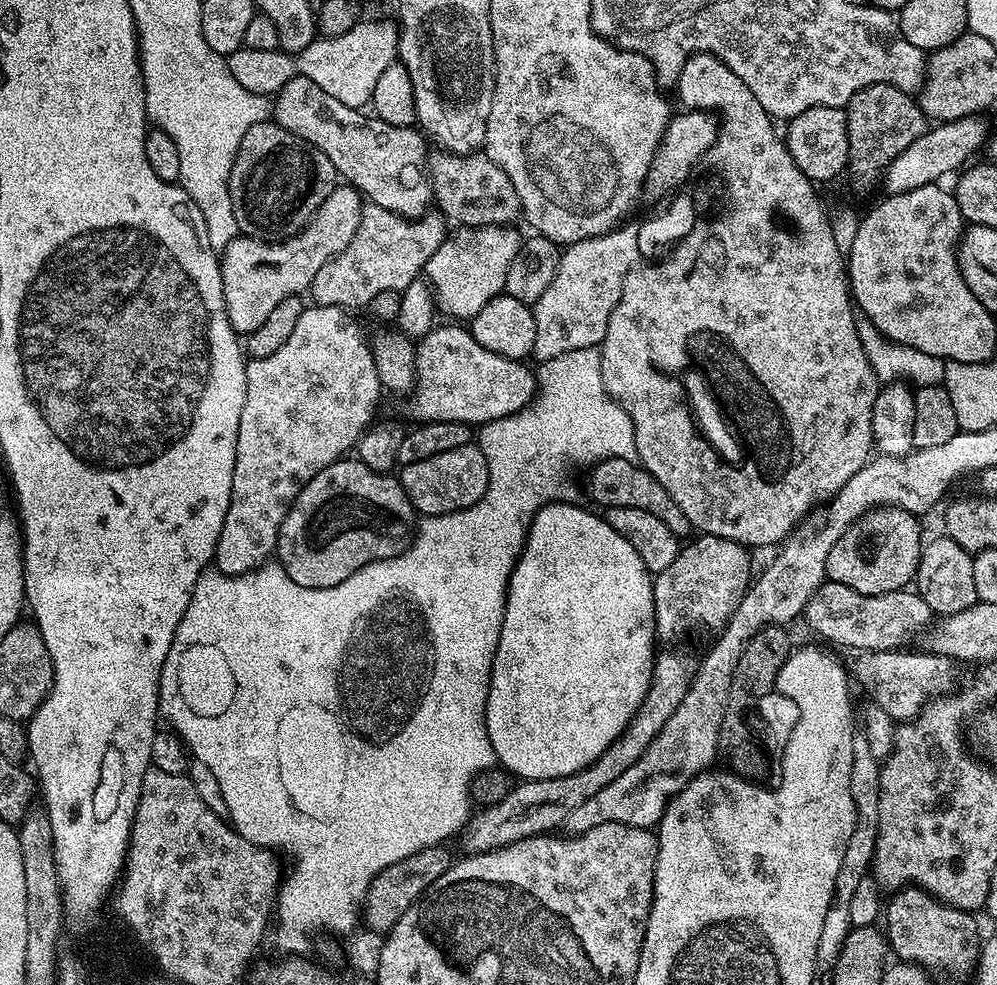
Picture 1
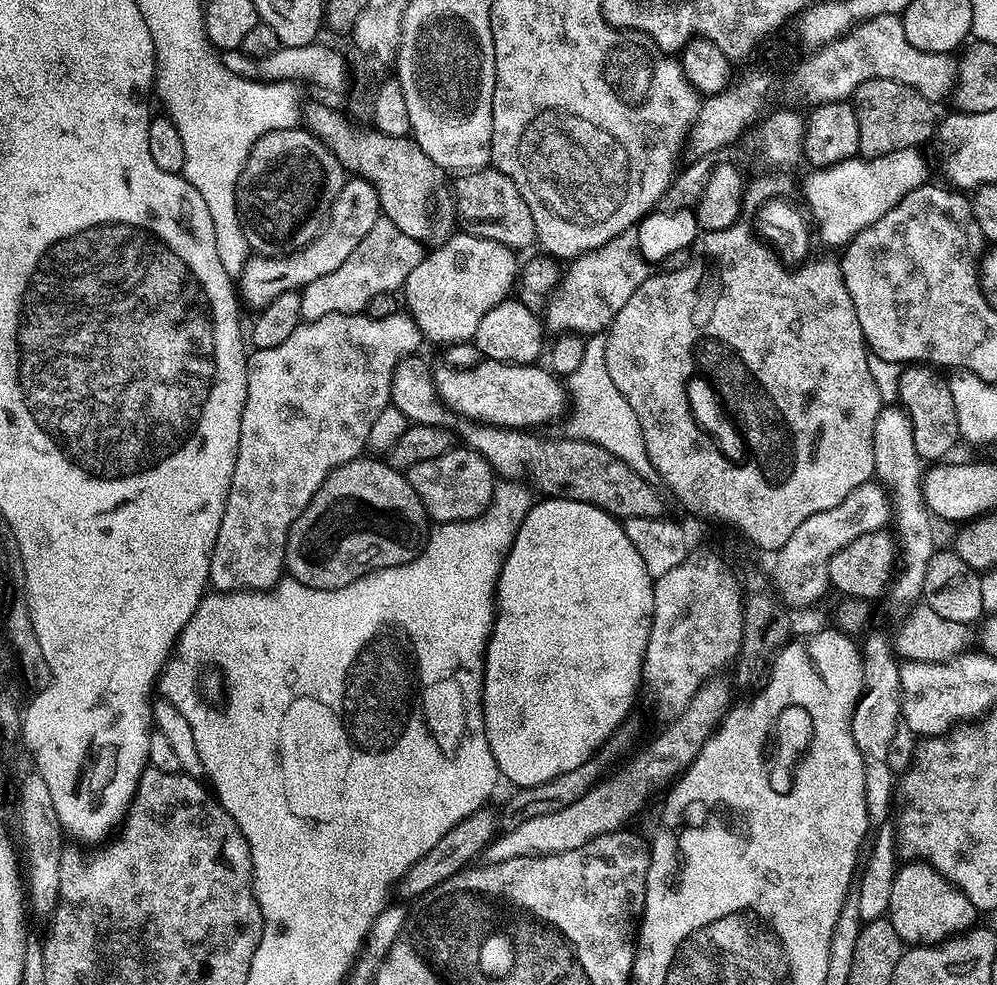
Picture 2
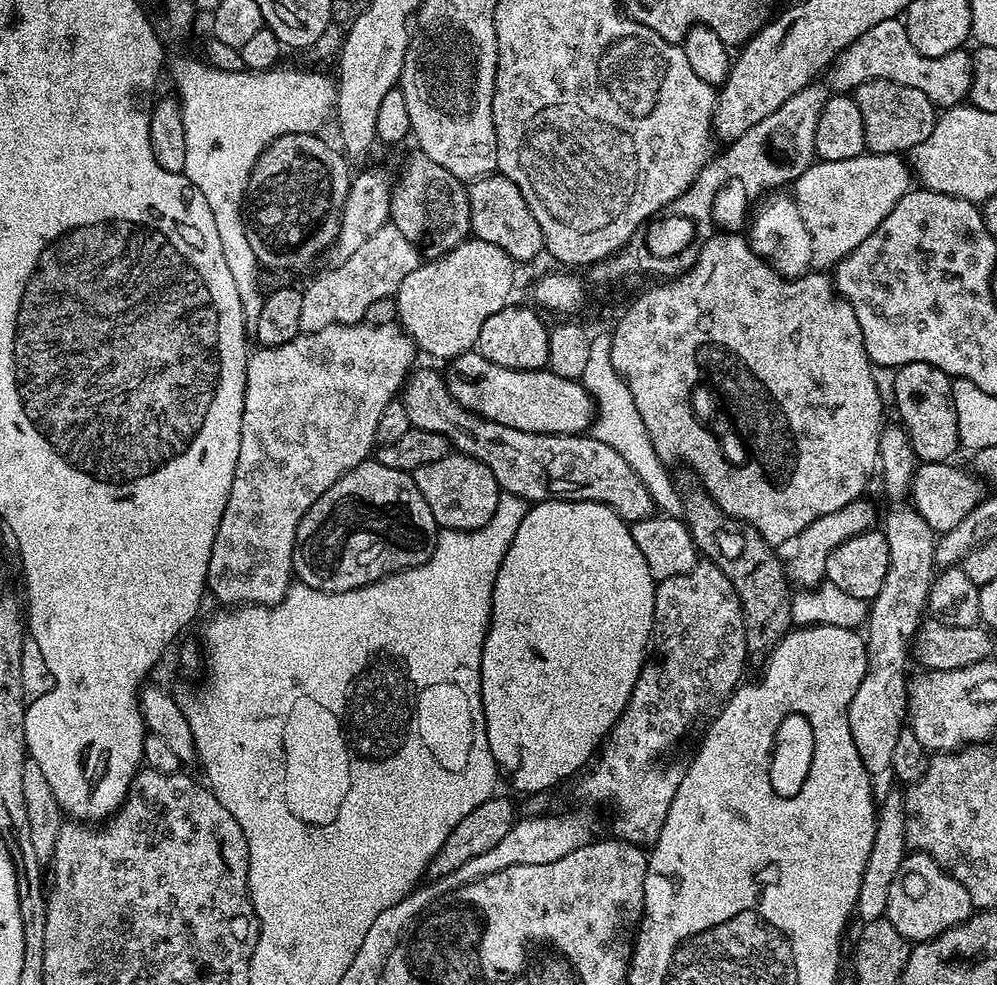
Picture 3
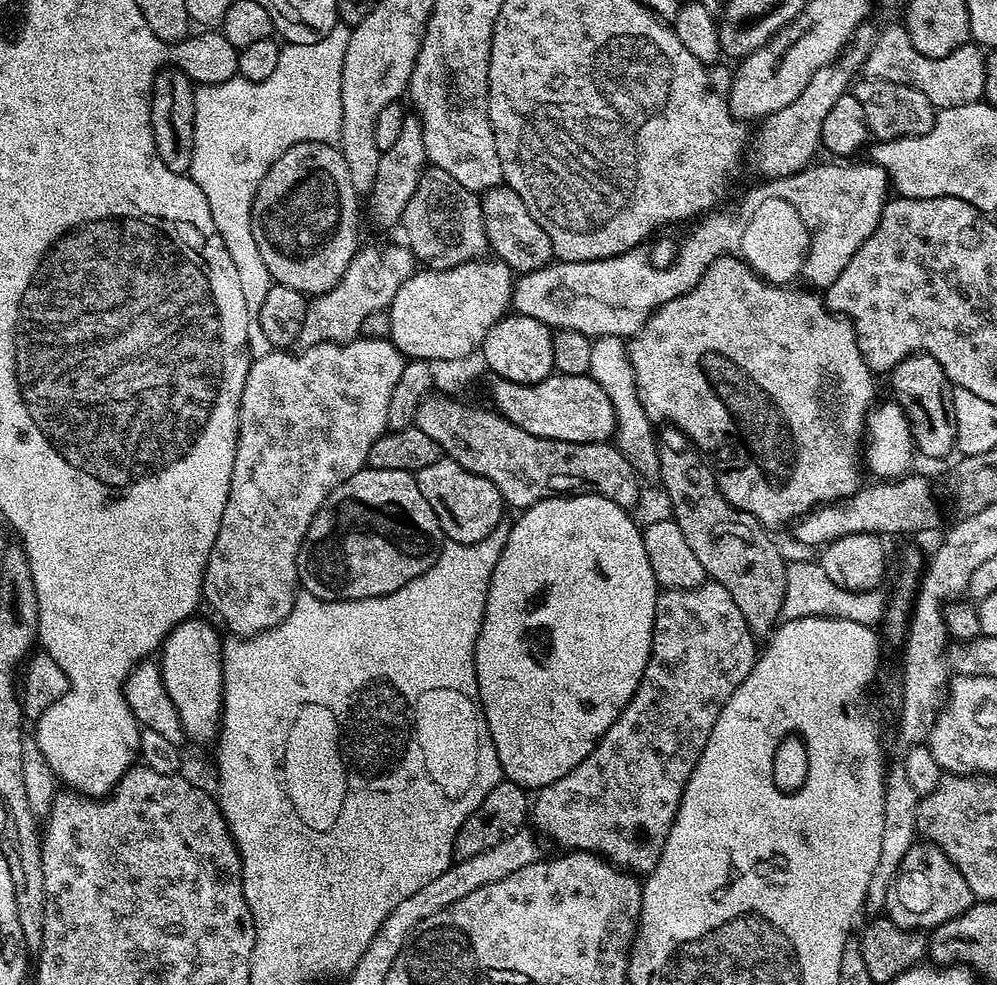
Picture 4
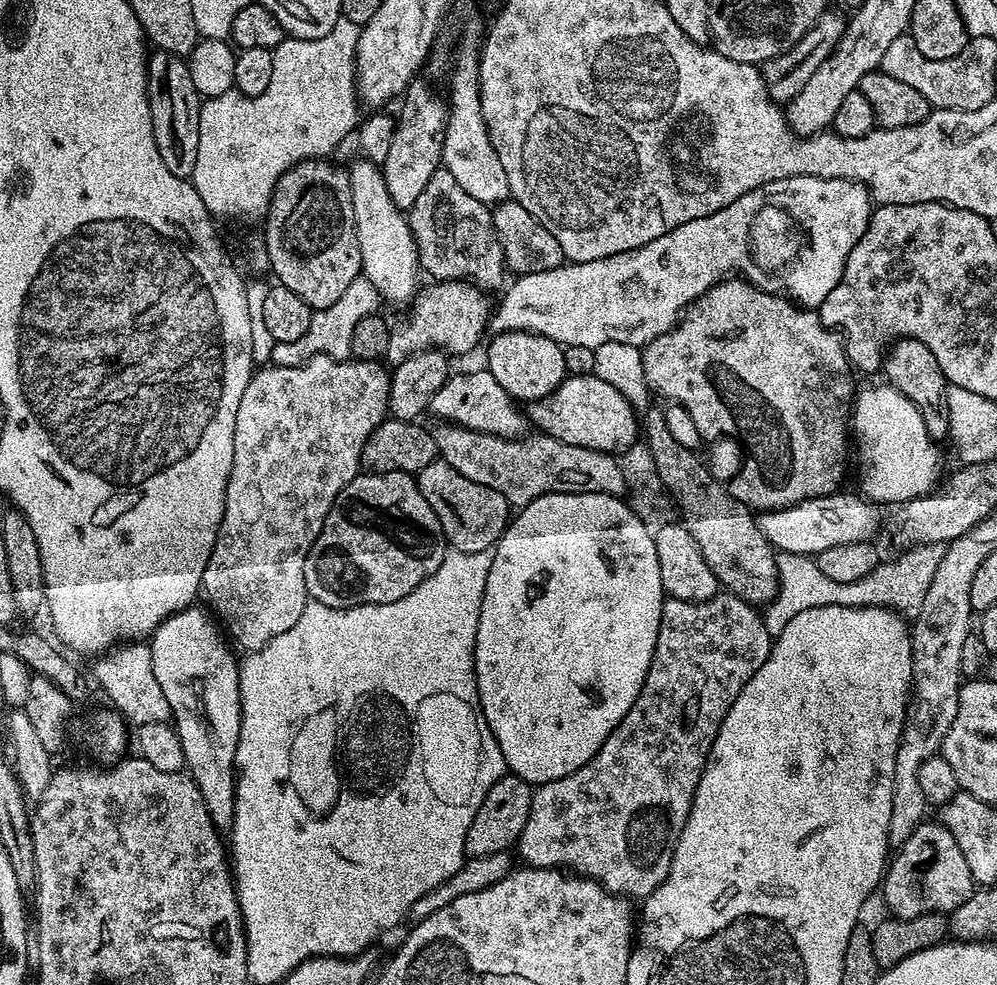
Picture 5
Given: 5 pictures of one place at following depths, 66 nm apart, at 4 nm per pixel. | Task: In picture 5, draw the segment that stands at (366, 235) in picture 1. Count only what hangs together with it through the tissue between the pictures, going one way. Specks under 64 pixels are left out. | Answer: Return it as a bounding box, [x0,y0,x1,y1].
[271,278,381,366]

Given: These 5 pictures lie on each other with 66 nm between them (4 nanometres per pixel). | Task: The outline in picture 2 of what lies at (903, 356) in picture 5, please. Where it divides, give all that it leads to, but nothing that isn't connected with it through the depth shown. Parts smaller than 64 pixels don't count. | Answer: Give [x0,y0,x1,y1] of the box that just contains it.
[899,366,961,462]

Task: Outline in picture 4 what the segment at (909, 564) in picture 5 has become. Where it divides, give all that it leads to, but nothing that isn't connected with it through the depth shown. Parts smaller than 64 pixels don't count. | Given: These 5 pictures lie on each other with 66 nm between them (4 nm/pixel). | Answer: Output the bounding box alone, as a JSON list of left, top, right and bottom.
[781,560,886,626]

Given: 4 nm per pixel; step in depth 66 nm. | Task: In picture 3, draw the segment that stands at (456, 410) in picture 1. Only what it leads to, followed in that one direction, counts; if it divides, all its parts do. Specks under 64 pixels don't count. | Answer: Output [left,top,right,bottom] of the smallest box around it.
[448,359,594,436]

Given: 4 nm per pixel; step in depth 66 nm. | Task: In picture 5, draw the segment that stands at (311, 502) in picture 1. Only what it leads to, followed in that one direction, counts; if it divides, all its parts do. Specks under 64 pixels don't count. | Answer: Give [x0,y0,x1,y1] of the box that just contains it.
[304,472,450,608]

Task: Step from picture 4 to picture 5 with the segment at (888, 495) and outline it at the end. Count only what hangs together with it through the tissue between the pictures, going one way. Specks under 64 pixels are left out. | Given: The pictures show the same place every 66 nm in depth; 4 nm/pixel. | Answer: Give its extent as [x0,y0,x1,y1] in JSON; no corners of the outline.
[758,490,881,556]

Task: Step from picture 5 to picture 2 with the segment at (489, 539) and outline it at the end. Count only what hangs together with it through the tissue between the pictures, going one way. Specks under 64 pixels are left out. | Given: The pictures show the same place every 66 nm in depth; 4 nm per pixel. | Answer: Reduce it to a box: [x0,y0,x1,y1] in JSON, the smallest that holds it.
[406,446,498,524]

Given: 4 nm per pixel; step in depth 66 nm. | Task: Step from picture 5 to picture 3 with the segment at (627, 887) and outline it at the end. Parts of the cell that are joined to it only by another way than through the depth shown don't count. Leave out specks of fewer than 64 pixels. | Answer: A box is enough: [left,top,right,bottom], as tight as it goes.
[580,562,749,846]

